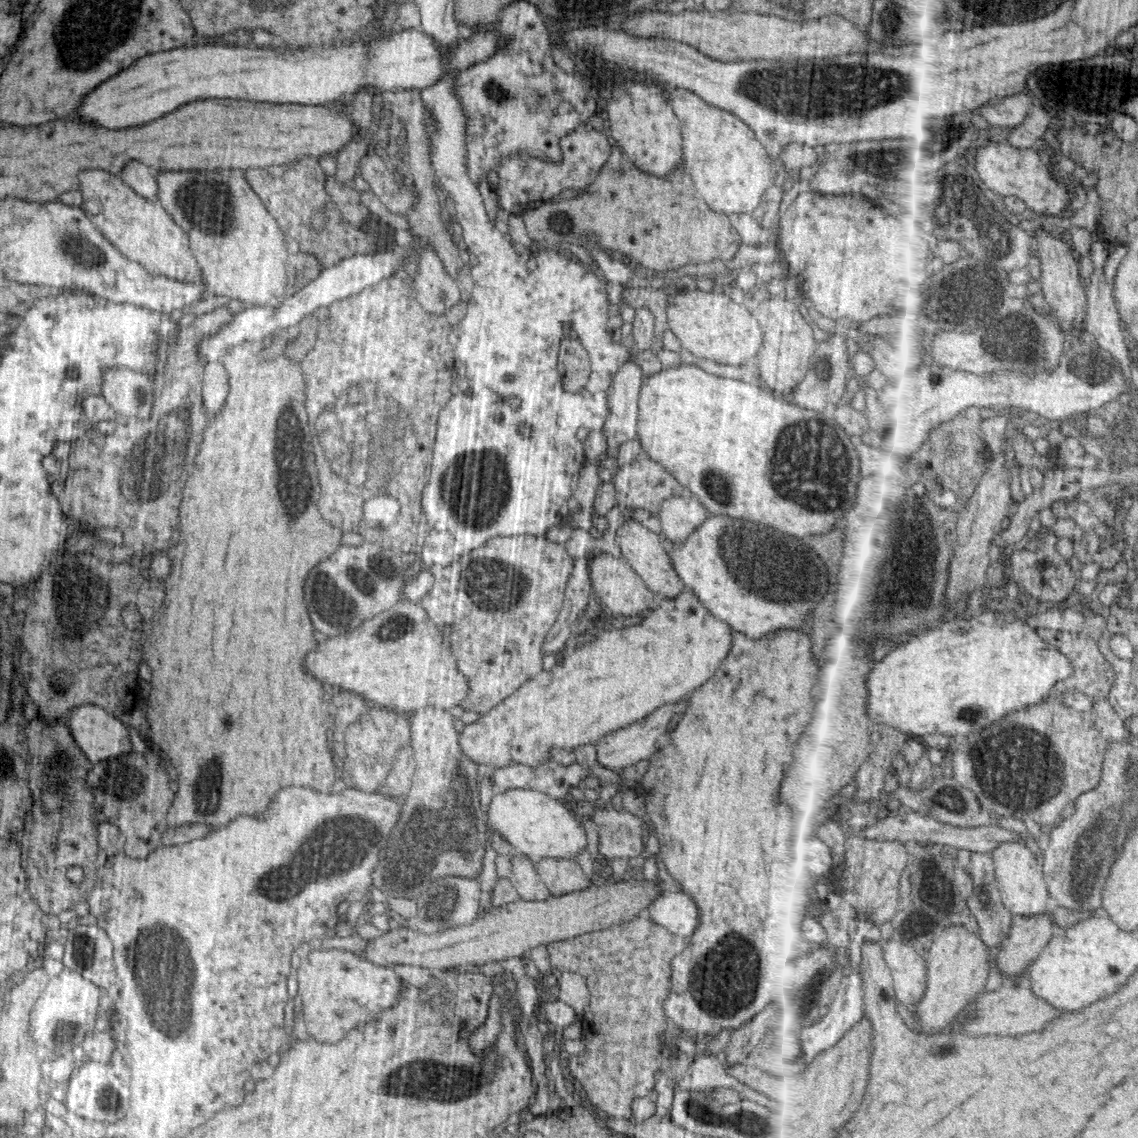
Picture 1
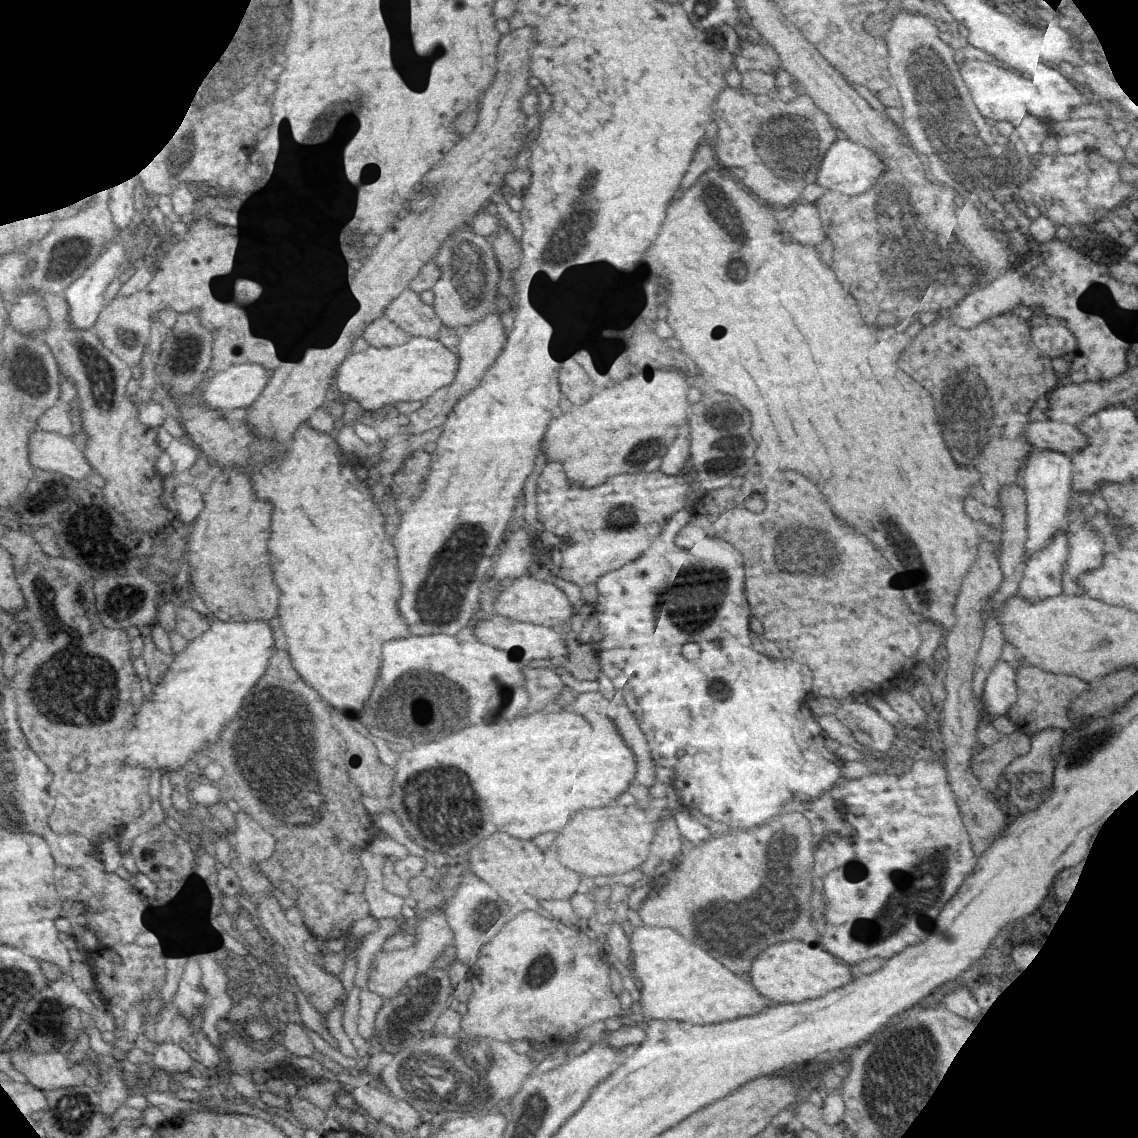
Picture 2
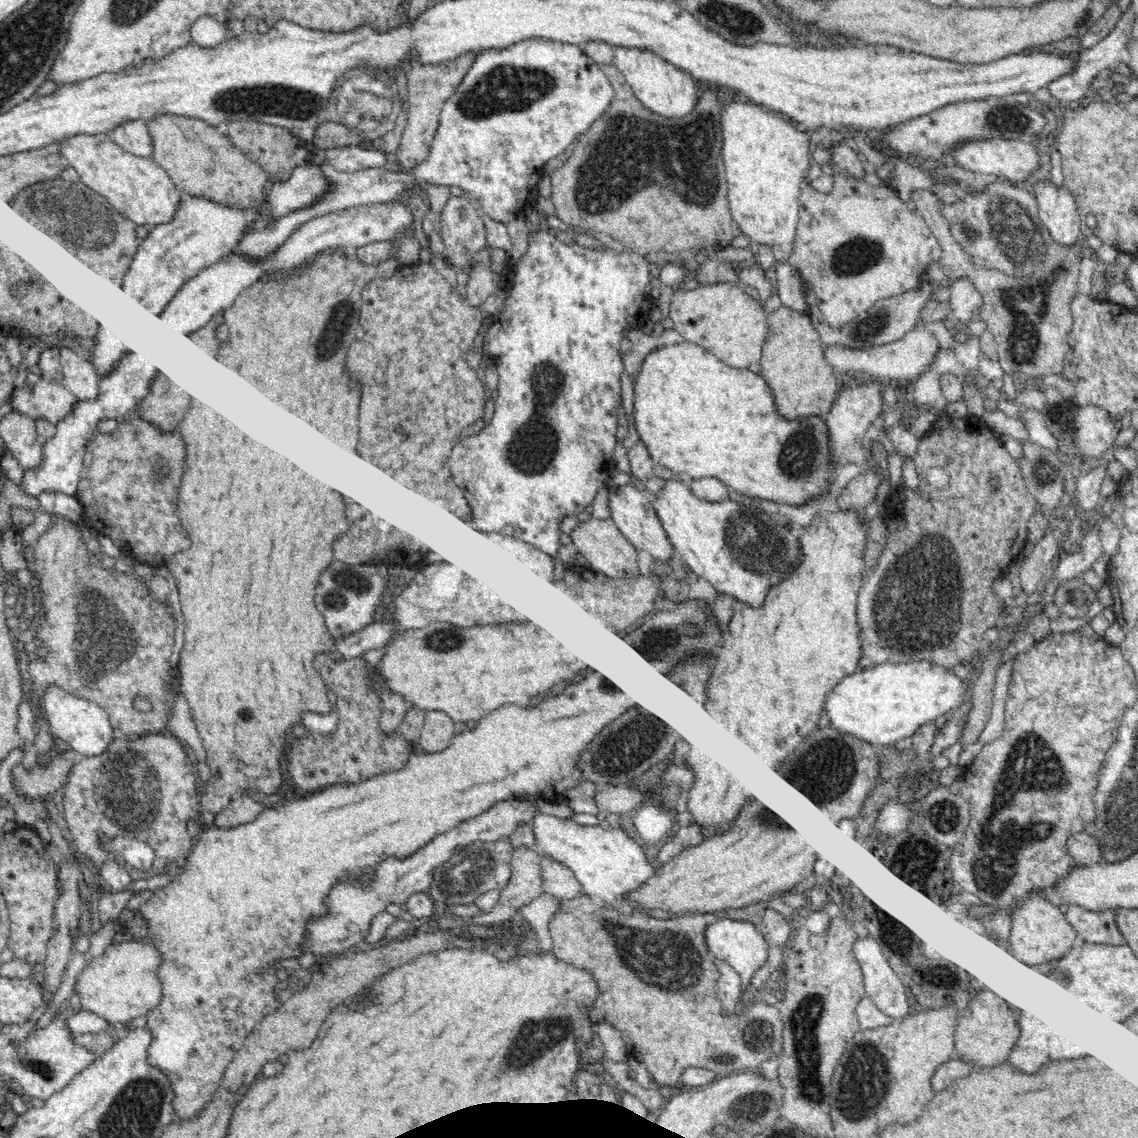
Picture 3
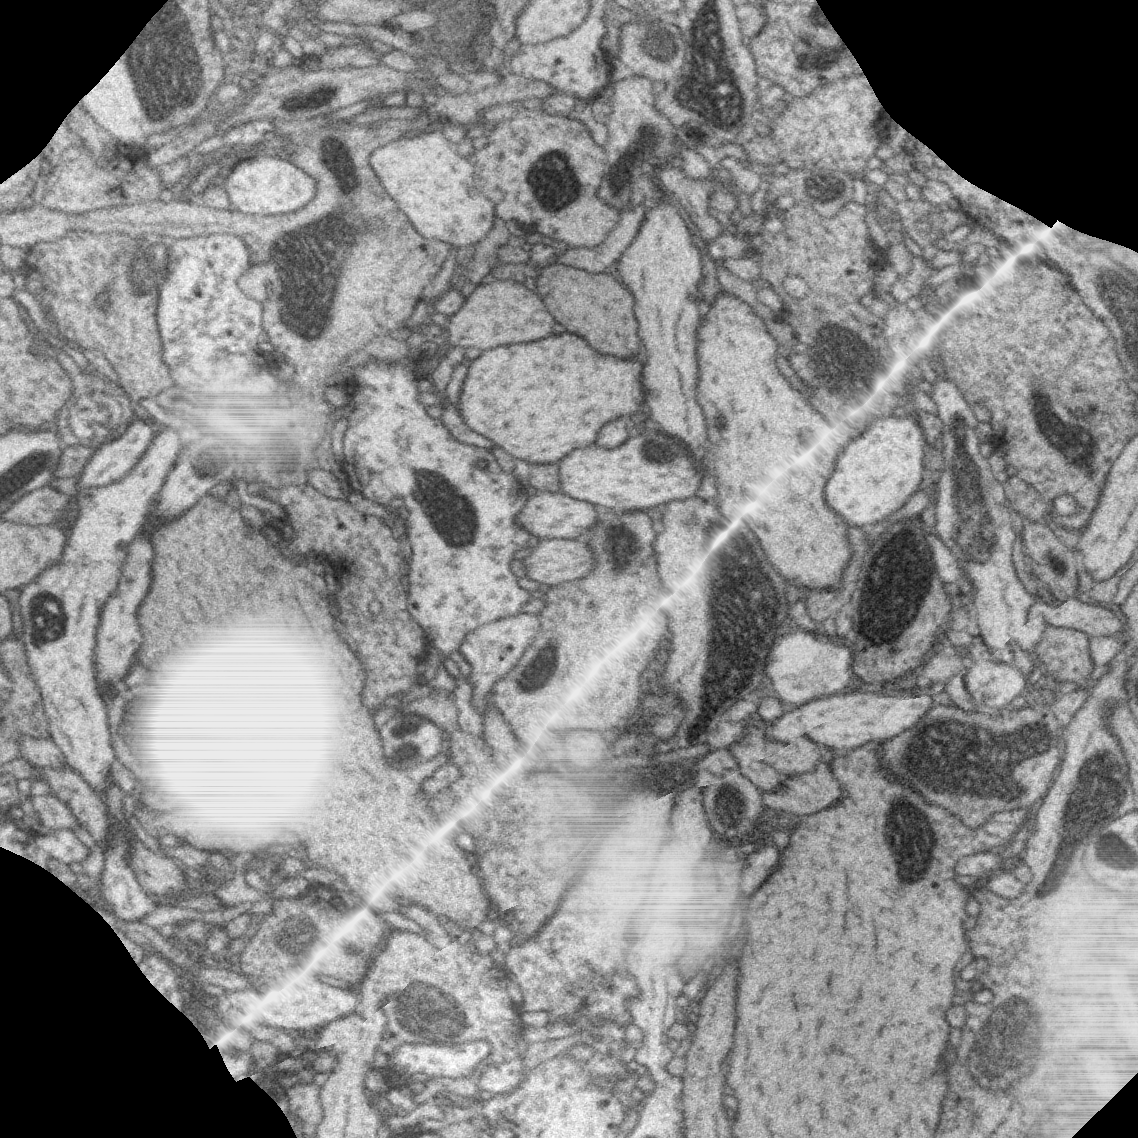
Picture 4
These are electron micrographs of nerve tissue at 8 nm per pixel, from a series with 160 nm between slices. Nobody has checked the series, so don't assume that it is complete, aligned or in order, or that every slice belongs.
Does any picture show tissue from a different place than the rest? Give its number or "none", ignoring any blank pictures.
none

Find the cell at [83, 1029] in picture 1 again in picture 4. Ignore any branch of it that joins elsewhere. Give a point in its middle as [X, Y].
[568, 1123]

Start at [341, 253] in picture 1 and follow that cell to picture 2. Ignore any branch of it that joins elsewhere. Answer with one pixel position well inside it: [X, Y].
[1043, 699]

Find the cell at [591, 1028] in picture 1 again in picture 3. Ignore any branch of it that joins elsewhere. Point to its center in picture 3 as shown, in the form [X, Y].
[660, 984]

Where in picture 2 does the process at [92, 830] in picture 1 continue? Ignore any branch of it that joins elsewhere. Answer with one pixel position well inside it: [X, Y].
[761, 57]

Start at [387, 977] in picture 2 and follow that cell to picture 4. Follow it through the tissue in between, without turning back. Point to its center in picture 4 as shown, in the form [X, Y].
[601, 258]

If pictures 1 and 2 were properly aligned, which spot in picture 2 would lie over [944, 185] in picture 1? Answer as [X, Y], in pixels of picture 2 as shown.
[505, 1086]

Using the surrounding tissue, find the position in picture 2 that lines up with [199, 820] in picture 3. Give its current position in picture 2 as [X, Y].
[706, 169]

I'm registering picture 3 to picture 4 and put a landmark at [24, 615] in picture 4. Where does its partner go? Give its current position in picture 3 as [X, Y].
[174, 210]

